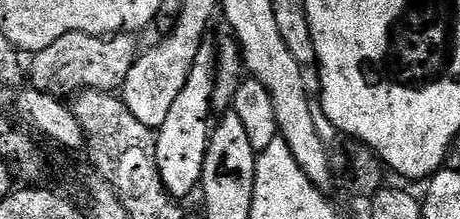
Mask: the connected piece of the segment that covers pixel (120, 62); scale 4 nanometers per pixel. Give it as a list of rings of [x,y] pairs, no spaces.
[[[67,32],[67,36],[59,36],[55,44],[32,55],[32,89],[58,96],[72,96],[82,88],[120,91],[127,80],[127,72],[131,72],[138,59],[139,49],[137,50],[137,42],[133,38],[136,37],[129,32],[111,34],[108,37],[83,32]]]

